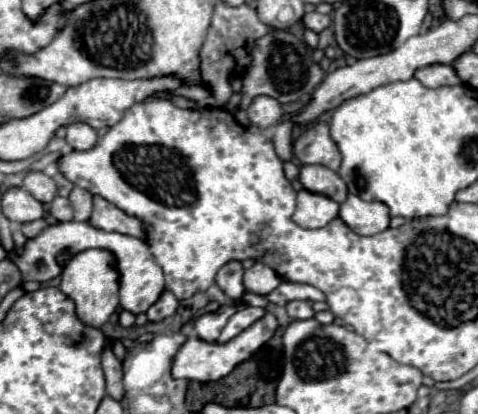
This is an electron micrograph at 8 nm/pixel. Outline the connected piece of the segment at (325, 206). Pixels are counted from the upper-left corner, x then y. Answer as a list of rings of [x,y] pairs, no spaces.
[[[301,189],[297,193],[297,209],[293,221],[303,229],[321,229],[339,215],[339,203],[329,197]]]

